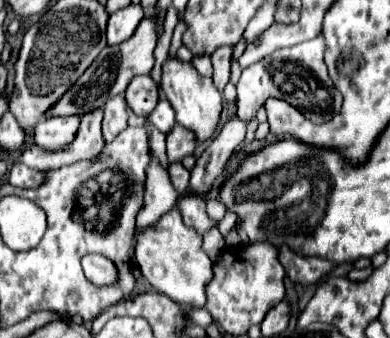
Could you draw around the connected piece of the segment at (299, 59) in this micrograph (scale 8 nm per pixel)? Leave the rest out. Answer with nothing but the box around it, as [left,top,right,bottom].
[237,36,343,124]

